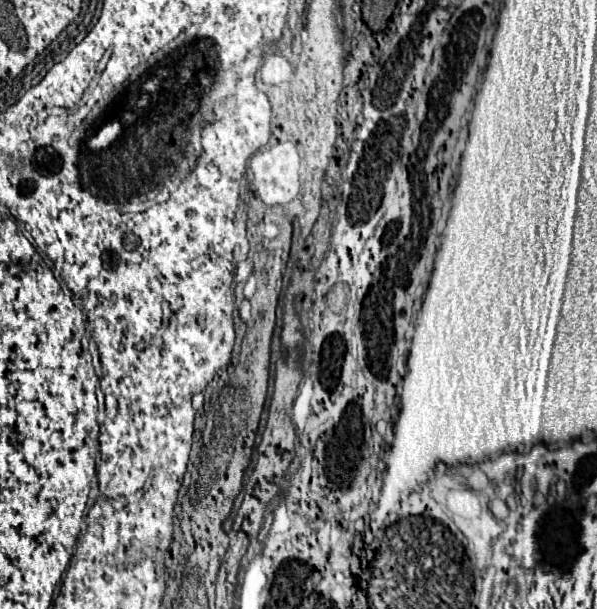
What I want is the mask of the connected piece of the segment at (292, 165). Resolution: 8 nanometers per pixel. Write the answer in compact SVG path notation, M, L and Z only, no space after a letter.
M279 142L253 156L253 182L265 204L287 204L297 196L299 164L297 148L291 142Z

